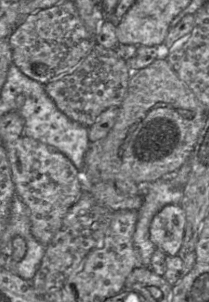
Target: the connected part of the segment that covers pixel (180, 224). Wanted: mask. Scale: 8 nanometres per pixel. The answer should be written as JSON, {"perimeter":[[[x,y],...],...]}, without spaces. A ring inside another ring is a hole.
{"perimeter":[[[167,205],[158,212],[149,228],[150,240],[167,256],[178,256],[182,247],[186,213],[179,205]]]}

